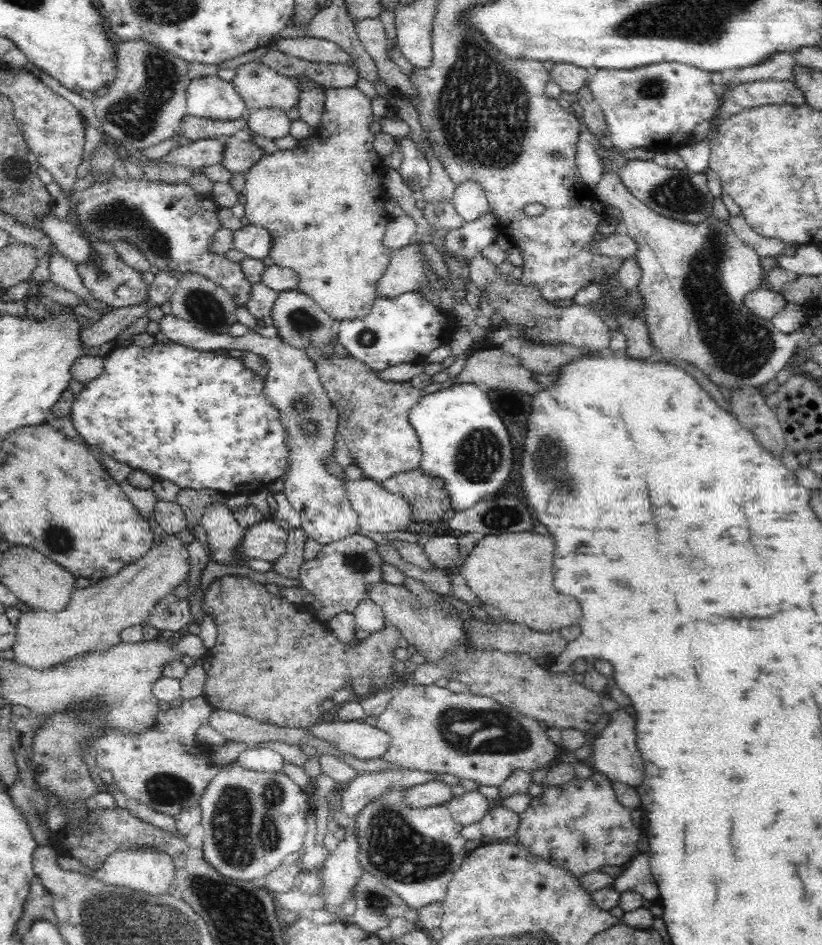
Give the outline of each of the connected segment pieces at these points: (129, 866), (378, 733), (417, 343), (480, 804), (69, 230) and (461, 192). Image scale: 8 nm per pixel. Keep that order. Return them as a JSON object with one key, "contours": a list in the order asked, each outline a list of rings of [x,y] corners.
{"contours":[[[[148,846],[128,847],[118,851],[112,851],[108,858],[105,858],[104,864],[100,870],[90,870],[84,866],[80,860],[70,857],[67,854],[58,854],[56,863],[63,870],[80,870],[82,874],[92,874],[92,877],[100,879],[105,883],[112,885],[128,886],[136,891],[146,891],[149,895],[161,895],[169,893],[169,888],[175,880],[174,861],[171,855],[164,851],[157,851]]],[[[322,719],[306,729],[311,736],[358,760],[381,758],[389,747],[389,734],[377,729],[373,722],[367,720]]],[[[406,292],[396,298],[378,297],[361,318],[344,319],[337,326],[340,345],[373,371],[380,371],[423,361],[435,348],[448,345],[457,324],[452,314],[441,311],[417,292]]],[[[465,791],[462,796],[452,797],[444,804],[448,807],[451,817],[462,826],[480,822],[490,810],[489,800],[478,791]]],[[[52,212],[42,216],[42,232],[48,235],[54,242],[59,253],[76,266],[90,262],[90,256],[94,254],[92,245],[86,237],[77,232],[78,228],[67,220],[58,219]]],[[[470,180],[455,186],[451,201],[464,222],[470,222],[490,209],[482,185]]]]}

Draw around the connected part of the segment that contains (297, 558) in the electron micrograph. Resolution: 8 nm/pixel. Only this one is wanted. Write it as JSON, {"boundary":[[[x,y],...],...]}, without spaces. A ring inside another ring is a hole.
{"boundary":[[[292,528],[288,533],[287,550],[284,557],[281,557],[279,561],[273,564],[273,571],[284,578],[299,578],[299,570],[304,564],[304,550],[306,540],[308,540],[308,534],[301,528]]]}

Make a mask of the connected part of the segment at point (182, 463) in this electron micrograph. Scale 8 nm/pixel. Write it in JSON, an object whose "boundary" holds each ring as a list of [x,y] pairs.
{"boundary":[[[156,342],[149,347],[139,347],[131,344],[117,346],[104,358],[104,370],[98,378],[84,384],[84,388],[75,395],[75,401],[71,406],[72,424],[78,434],[85,440],[85,444],[92,444],[102,448],[108,456],[112,456],[118,462],[124,462],[133,469],[140,469],[155,476],[156,479],[172,481],[184,490],[216,490],[223,494],[245,495],[250,497],[257,494],[263,487],[274,483],[277,478],[282,478],[285,467],[285,428],[278,420],[277,409],[265,400],[263,393],[264,377],[254,373],[246,367],[241,358],[220,355],[214,351],[203,351],[182,346],[177,343],[164,344]]]}

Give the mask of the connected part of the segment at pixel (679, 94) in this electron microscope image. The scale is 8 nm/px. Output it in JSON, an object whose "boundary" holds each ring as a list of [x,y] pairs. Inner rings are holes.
{"boundary":[[[660,62],[652,66],[633,70],[614,70],[603,69],[594,70],[589,76],[588,83],[594,100],[602,109],[608,129],[610,129],[610,139],[612,147],[609,153],[610,158],[619,154],[617,151],[629,151],[644,148],[648,151],[660,150],[676,151],[682,148],[684,140],[693,136],[693,130],[697,124],[704,120],[709,120],[715,112],[719,91],[711,83],[711,74],[692,66],[678,64],[678,62]]]}

